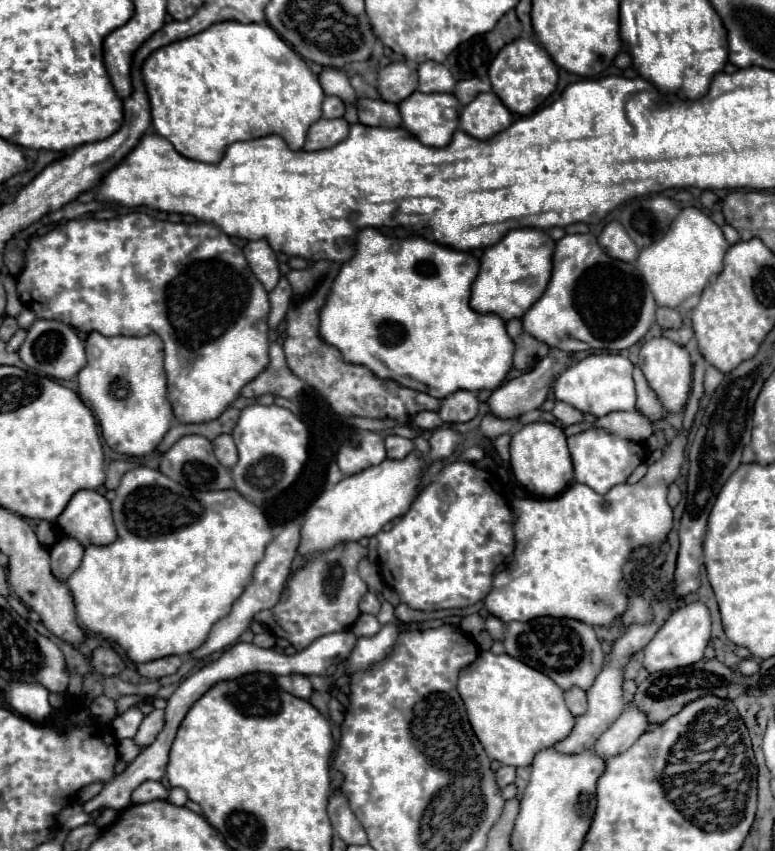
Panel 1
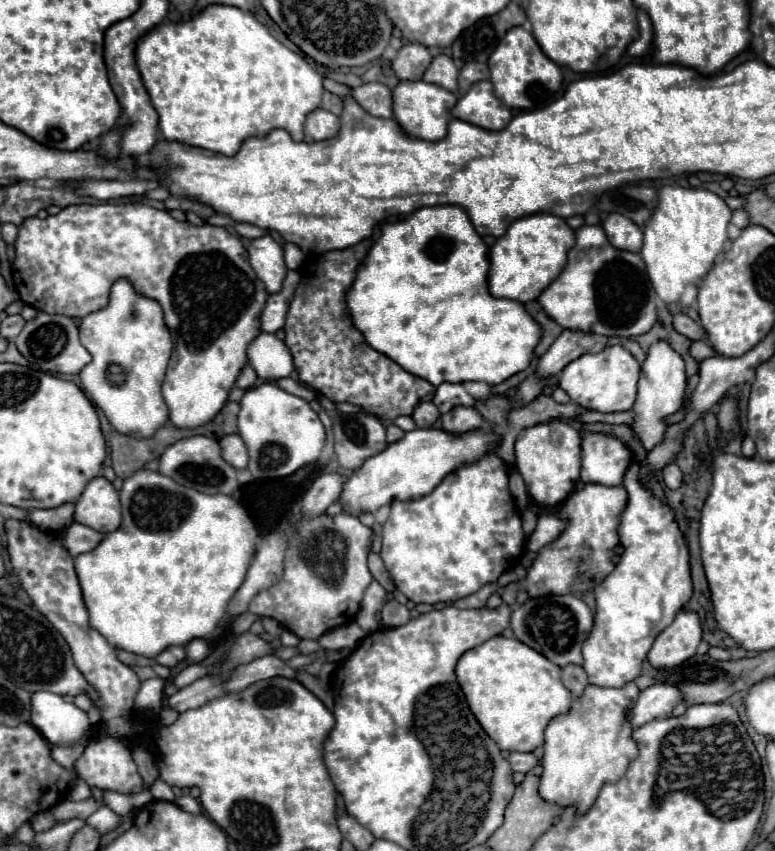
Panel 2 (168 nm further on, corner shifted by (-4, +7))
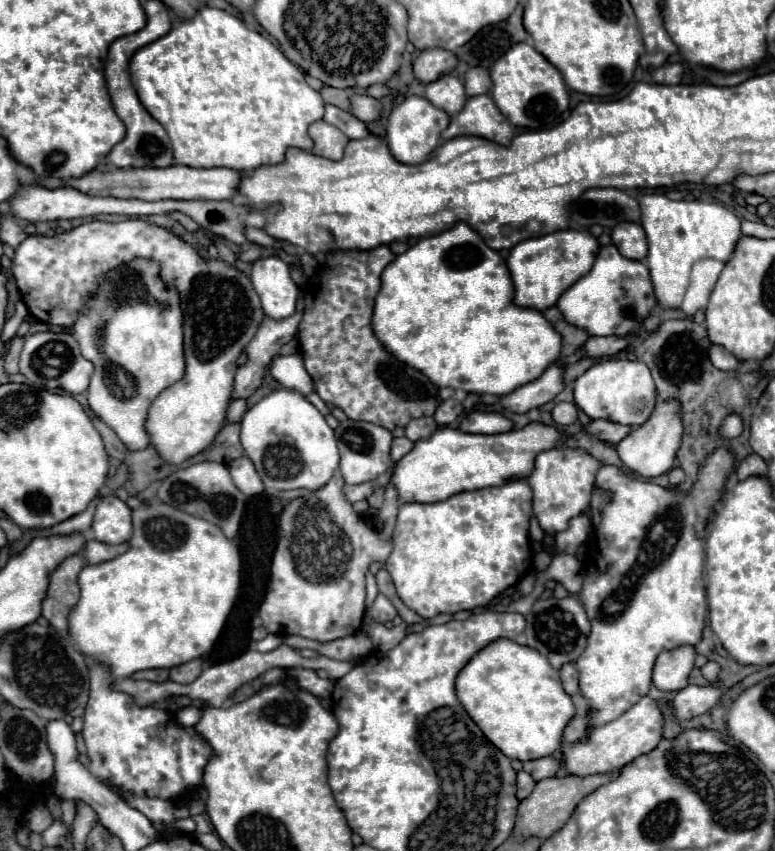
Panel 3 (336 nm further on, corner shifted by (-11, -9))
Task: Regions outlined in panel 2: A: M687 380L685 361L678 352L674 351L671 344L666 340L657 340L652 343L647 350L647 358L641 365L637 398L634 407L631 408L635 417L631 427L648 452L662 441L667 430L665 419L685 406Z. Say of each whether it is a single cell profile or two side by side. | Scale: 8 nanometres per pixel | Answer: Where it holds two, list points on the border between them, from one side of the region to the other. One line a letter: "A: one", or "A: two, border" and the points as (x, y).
A: one

